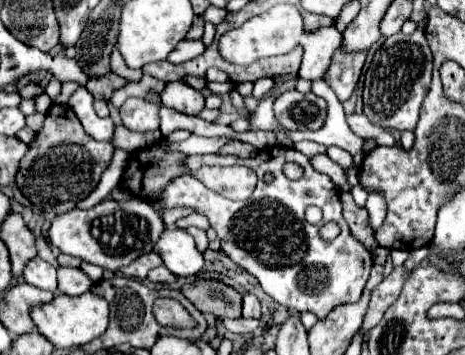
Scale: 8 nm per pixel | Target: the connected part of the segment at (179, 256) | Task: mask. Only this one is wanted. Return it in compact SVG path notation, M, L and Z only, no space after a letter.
M166 229L158 243L154 245L154 253L158 253L164 261L164 265L176 275L176 277L194 277L202 265L202 253L196 249L192 235L188 235L184 229Z

